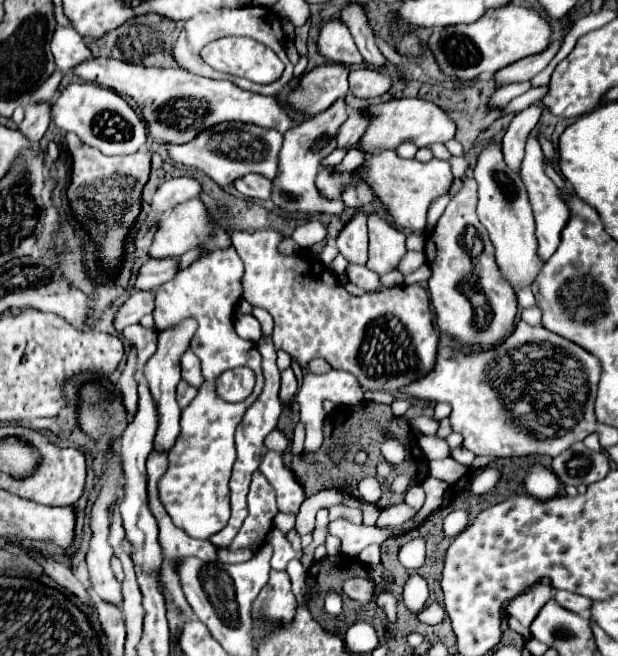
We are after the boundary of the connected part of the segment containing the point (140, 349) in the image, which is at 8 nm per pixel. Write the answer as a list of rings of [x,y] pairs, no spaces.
[[[134,324],[134,326],[124,328],[124,338],[130,340],[132,346],[136,348],[136,352],[138,352],[138,364],[146,364],[148,358],[156,350],[158,330],[156,328],[142,328],[140,324]]]

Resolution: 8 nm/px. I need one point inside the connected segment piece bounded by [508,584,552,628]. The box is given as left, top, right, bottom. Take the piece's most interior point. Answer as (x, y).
(525, 609)

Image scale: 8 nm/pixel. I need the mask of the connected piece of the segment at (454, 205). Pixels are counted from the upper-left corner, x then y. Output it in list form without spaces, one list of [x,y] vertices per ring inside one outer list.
[[[464,178],[464,188],[450,200],[434,232],[428,236],[426,258],[432,270],[430,296],[440,332],[450,334],[464,344],[492,348],[512,332],[518,304],[512,286],[504,280],[496,264],[488,232],[476,216],[476,188],[478,184],[474,178]]]

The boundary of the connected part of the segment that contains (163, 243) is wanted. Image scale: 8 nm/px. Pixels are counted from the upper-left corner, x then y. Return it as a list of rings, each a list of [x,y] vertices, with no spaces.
[[[194,198],[194,200],[188,200],[186,204],[178,204],[178,208],[174,208],[174,210],[158,224],[158,230],[156,230],[156,234],[154,234],[154,240],[152,240],[150,248],[148,248],[148,256],[150,256],[150,258],[178,258],[178,256],[182,256],[184,252],[188,252],[190,248],[194,248],[194,246],[198,246],[198,244],[202,244],[202,242],[206,242],[206,240],[212,240],[212,238],[214,238],[214,242],[216,242],[218,248],[228,248],[228,246],[232,246],[230,236],[228,236],[224,230],[212,232],[212,226],[214,226],[214,224],[208,222],[208,210],[206,210],[206,204],[204,204],[202,200]]]

